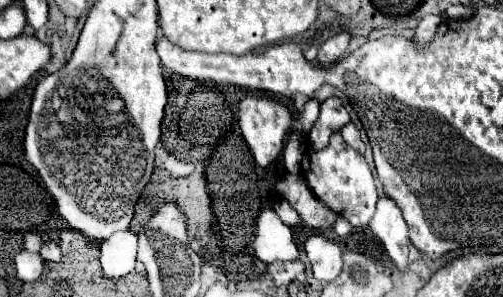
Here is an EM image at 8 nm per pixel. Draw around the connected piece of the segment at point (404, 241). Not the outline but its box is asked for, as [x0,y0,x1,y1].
[369,198,409,272]

